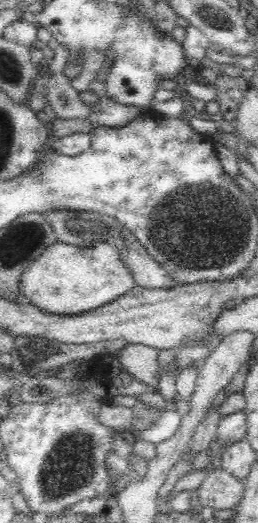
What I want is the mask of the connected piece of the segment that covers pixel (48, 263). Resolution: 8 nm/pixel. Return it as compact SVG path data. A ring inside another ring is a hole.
M57 241L47 246L43 254L27 266L27 270L23 272L19 280L20 294L27 297L31 301L30 304L53 314L76 315L104 306L130 292L131 288L136 285L131 270L125 266L119 254L119 249L109 243L97 243L97 246L93 248L77 248L73 244Z

